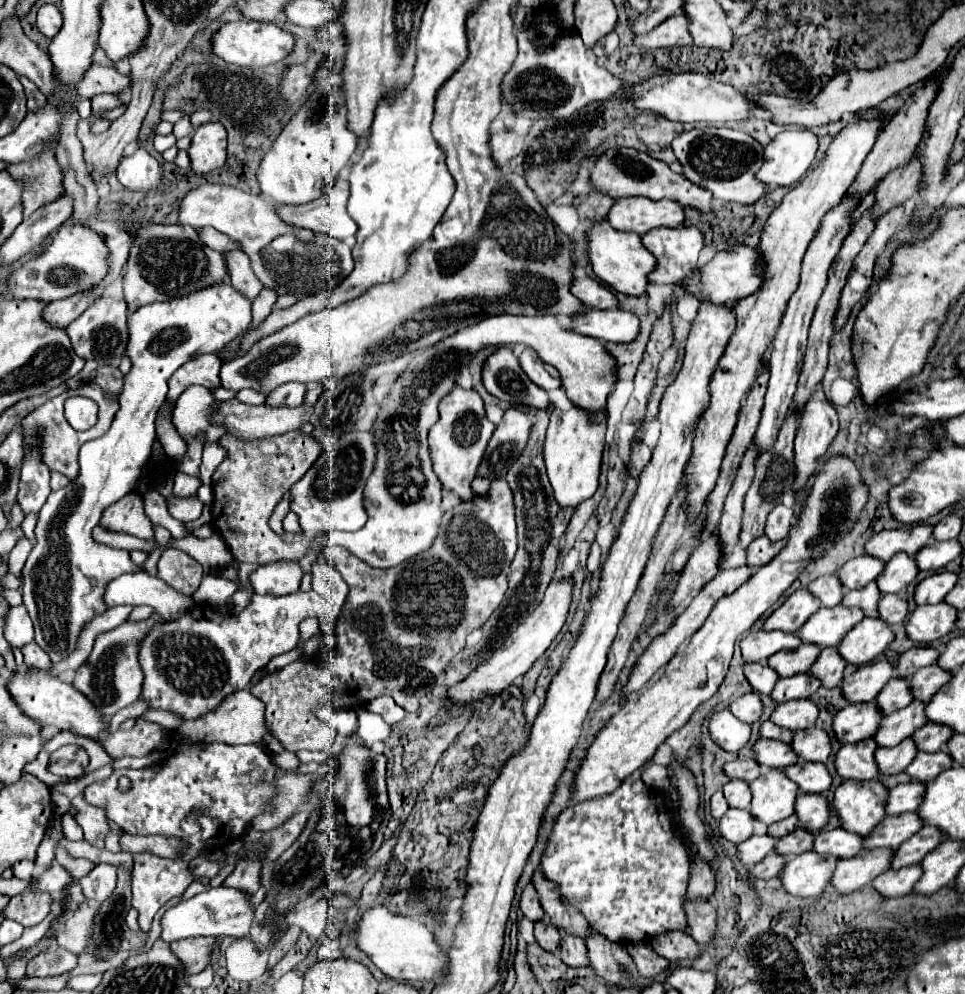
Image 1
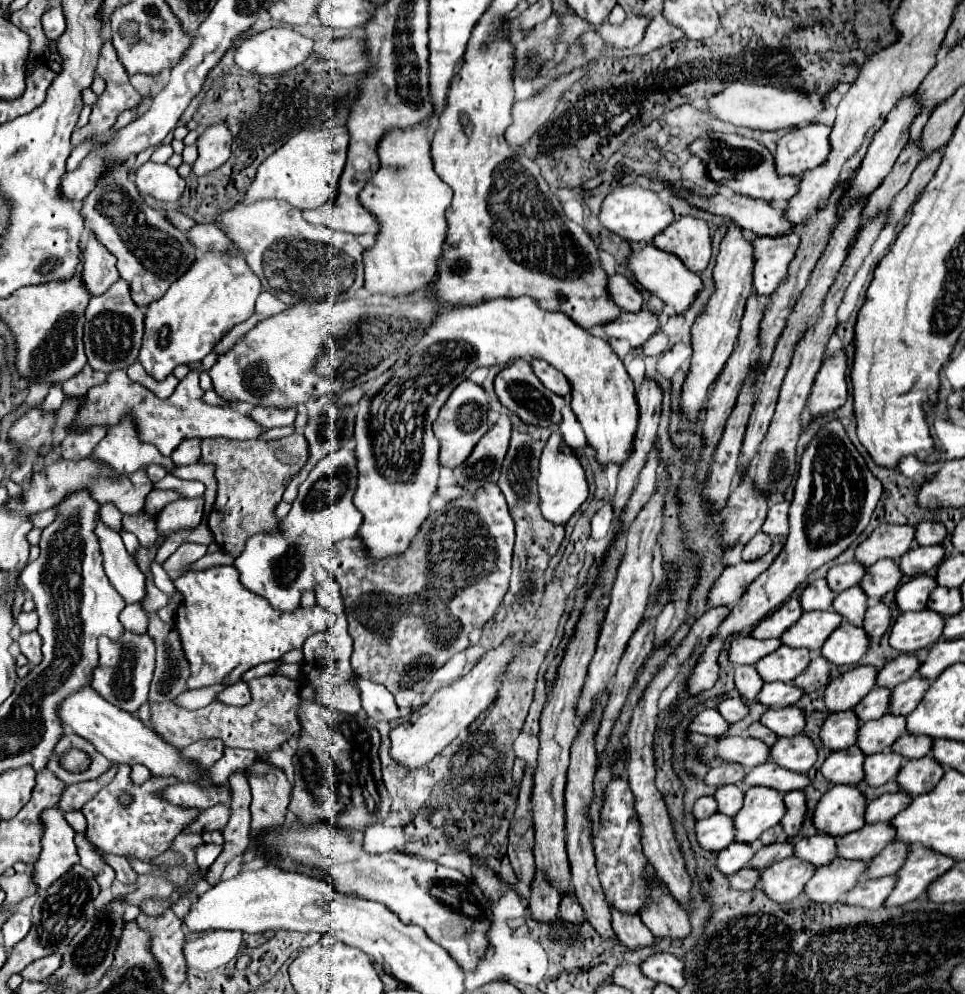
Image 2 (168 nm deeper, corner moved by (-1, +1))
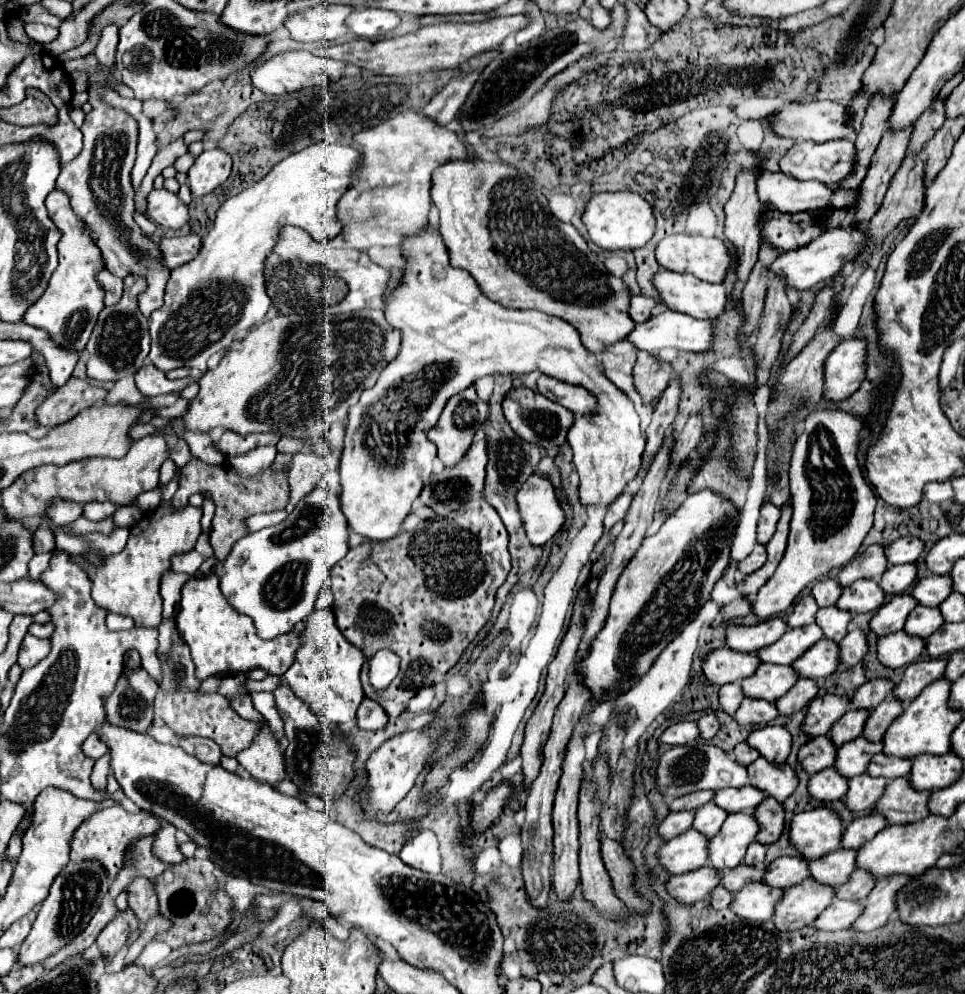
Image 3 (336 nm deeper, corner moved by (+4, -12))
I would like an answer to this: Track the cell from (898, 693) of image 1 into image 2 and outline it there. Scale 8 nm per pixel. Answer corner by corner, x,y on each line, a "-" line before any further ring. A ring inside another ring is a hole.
876,685
876,687
854,707
858,719
860,719
862,723
866,723
866,721
870,721
870,719
880,719
882,715
886,715
888,709
890,709
890,695
892,695
892,691
890,691
888,687
878,687
878,685

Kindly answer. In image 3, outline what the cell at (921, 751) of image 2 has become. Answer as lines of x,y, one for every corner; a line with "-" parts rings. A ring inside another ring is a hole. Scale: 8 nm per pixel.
875,754
873,760
869,762
867,774
883,776
887,780
893,780
893,778
907,776
909,768
911,768
911,760
903,760
903,758
895,758
895,756
885,756
885,754

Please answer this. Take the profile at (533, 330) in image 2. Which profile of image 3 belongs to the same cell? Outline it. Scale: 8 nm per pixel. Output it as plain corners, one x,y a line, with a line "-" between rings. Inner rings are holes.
425,226
413,238
407,238
401,246
407,258
403,284
387,296
385,316
387,322
401,330
401,350
381,372
377,384
363,390
359,402
349,410
345,450
341,458
341,510
353,528
353,532
367,536
369,540
383,542
399,534
403,518
411,512
411,504
423,490
425,480
433,470
437,448
429,442
427,432
433,428
445,408
445,402
471,386
477,378
489,374
529,374
539,370
547,376
585,386
597,396
597,414
581,416
569,430
567,442
573,448
573,466
579,472
579,500
583,506
607,508
623,488
637,476
641,468
641,456
645,450
645,436
639,426
639,416
633,402
605,376
595,354
591,354
579,340
579,332
561,318
537,312
537,310
507,310
501,304
483,296
477,282
465,272
449,264
449,254
439,240
441,236

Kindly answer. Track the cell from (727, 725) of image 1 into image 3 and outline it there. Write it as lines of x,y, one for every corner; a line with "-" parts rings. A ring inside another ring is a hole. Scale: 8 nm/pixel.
677,722
669,726
661,736
659,742
667,746
681,746
681,744
691,744
699,740
699,730
695,722

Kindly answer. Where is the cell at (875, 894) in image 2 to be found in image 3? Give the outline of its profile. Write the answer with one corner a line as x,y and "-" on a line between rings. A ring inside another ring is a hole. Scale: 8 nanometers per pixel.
833,900
833,904
829,904
829,908
825,908
825,912
821,912
821,916
817,916
817,920
813,922
813,926
817,930
843,930
849,928
853,924
853,920
859,918
863,906
861,902
849,902
849,900

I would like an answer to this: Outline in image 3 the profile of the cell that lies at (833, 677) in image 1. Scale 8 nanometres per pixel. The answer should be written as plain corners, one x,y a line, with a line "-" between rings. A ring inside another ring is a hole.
799,678
797,684
793,684
793,688
775,702
775,708
779,714
789,716
805,708
815,698
815,694
817,694
817,682
809,678

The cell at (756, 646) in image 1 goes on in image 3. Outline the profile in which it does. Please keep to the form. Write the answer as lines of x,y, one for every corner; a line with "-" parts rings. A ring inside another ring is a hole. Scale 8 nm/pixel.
717,648
705,656
703,674
711,684
723,686
753,676
759,664
761,662
755,654
737,652
731,648

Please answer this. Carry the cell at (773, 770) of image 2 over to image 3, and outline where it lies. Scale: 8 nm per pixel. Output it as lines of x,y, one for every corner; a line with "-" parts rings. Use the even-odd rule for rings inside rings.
747,784
743,788
723,788
721,792
715,792
713,802
731,814
731,812
753,812
753,808
757,808
757,804
763,798
765,798
763,792

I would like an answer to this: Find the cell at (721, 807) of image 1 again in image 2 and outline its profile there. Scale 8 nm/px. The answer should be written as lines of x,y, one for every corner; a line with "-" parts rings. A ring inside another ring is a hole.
700,797
694,805
694,817
706,819
708,815
714,815
718,811
718,803
714,803
714,797

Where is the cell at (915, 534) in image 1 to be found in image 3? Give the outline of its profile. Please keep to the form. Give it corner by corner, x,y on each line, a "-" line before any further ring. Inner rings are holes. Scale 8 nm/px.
869,546
863,554
859,554
859,558
855,556
847,566
841,568
837,582
841,584
841,588
853,584
859,578
869,578
879,582
885,570
887,570
887,560
883,546

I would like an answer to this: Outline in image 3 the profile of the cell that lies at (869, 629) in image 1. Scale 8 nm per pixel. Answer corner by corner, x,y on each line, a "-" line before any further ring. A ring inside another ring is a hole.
821,638
803,656
793,662
793,670
803,678
827,678
839,666
839,646
833,640

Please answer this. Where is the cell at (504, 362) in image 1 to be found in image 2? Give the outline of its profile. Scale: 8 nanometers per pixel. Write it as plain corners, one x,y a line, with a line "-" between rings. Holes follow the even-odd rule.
518,359
518,361
510,363
506,369
502,369
494,379
494,389
496,389
496,395
498,395
500,403
504,407
508,407
510,411
514,411
516,415
520,415
520,419
524,423
552,429
562,421
560,411
566,405
566,401
560,395
554,395
552,391
546,391
546,387
542,387
542,383
538,383
538,377
532,373
530,363
526,363
524,359

